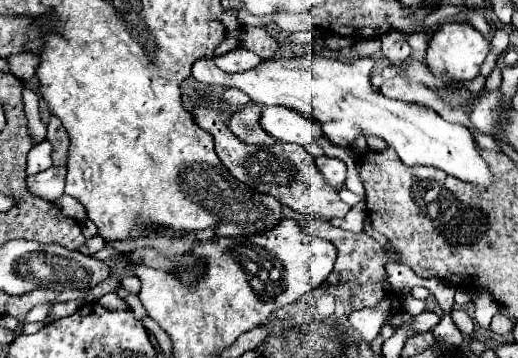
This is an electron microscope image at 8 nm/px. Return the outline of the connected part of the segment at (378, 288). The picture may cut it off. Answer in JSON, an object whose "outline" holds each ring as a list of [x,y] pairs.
{"outline":[[[311,219],[309,223],[305,223],[303,229],[309,235],[311,235],[311,231],[315,231],[317,237],[329,239],[337,247],[339,259],[335,261],[335,267],[333,267],[329,279],[321,287],[317,287],[317,289],[309,291],[305,297],[301,297],[301,301],[279,309],[275,313],[275,315],[281,315],[279,319],[289,319],[289,311],[293,311],[293,315],[317,315],[317,319],[333,319],[333,323],[347,323],[347,317],[351,311],[357,311],[363,307],[375,307],[383,297],[387,297],[391,293],[387,275],[385,275],[385,263],[395,261],[395,257],[385,255],[381,251],[381,245],[373,237],[369,237],[365,231],[349,233],[349,231],[333,227],[327,219]]]}

